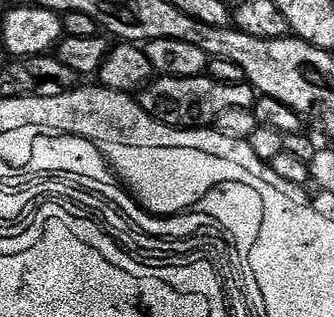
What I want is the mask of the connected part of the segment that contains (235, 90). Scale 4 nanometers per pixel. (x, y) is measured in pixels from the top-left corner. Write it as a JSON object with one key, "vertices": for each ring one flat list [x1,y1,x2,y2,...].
{"vertices":[[206,73,195,77,163,75,154,78,140,92,139,102,151,118,159,120,160,123,166,123,168,127,209,129,216,124,217,118,222,113,227,113,227,109,252,109,258,98,259,93,248,81,224,83]]}

